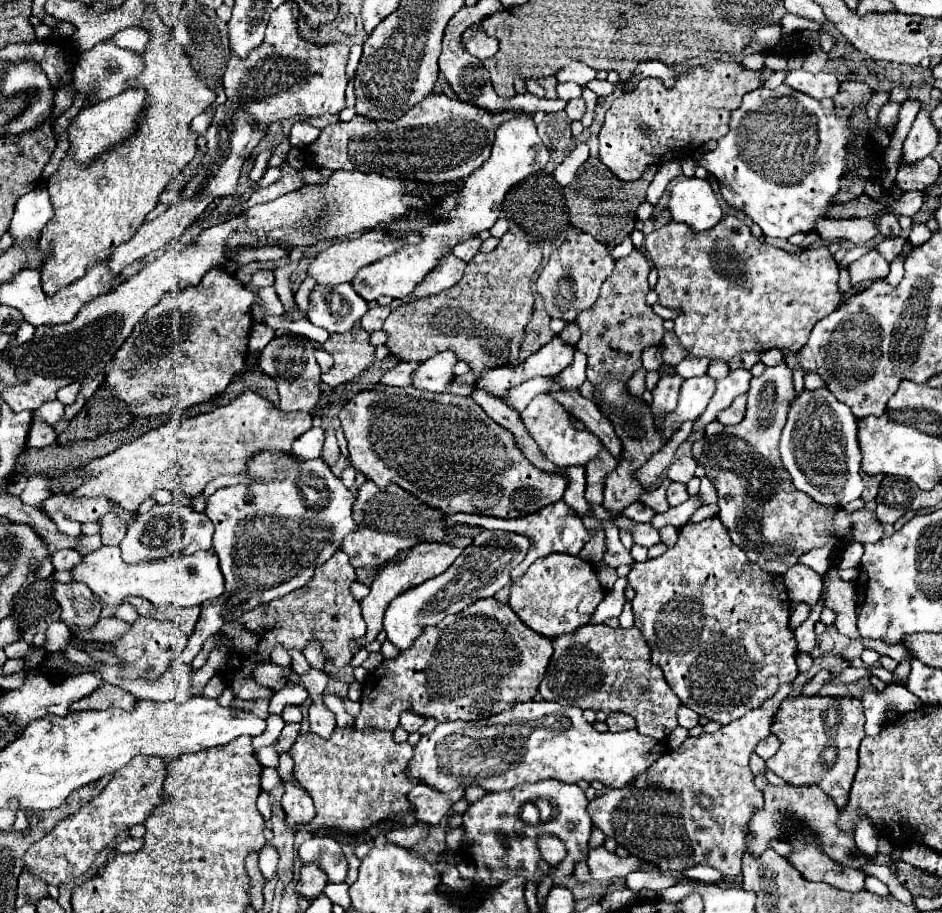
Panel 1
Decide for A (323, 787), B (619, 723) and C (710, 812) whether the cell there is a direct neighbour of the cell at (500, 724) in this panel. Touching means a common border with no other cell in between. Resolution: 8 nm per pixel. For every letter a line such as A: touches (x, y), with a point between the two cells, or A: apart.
A: touches (408, 767)
B: touches (621, 730)
C: touches (638, 775)

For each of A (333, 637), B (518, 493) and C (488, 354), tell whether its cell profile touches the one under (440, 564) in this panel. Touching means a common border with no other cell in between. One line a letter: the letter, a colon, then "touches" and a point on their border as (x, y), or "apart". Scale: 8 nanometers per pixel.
A: touches (365, 627)
B: apart
C: apart

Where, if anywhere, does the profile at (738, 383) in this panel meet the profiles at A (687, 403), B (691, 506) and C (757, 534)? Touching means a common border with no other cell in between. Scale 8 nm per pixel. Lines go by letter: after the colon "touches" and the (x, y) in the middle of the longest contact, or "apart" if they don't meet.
A: touches (708, 401)
B: apart
C: touches (749, 384)

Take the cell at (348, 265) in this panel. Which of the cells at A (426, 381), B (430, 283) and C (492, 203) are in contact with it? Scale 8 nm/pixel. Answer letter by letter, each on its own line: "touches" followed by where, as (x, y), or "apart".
A: apart
B: apart
C: touches (376, 261)

